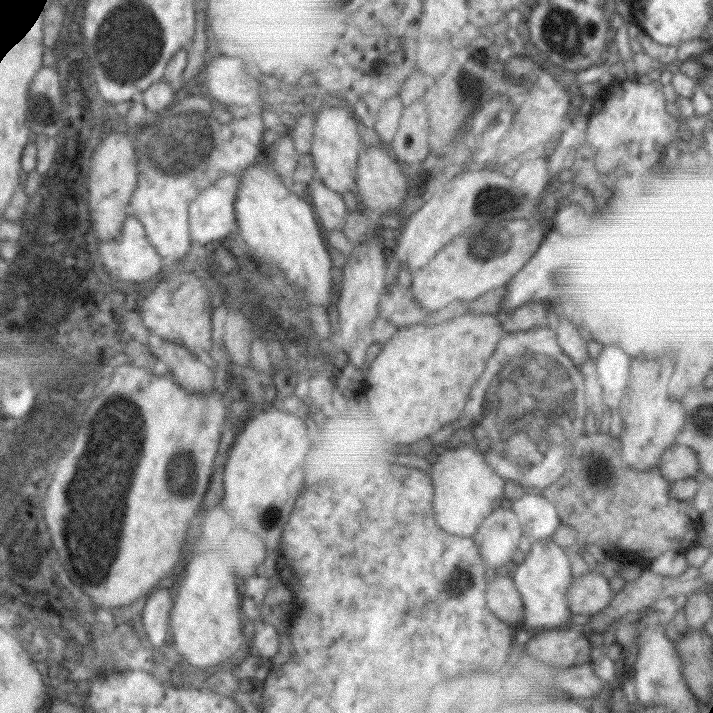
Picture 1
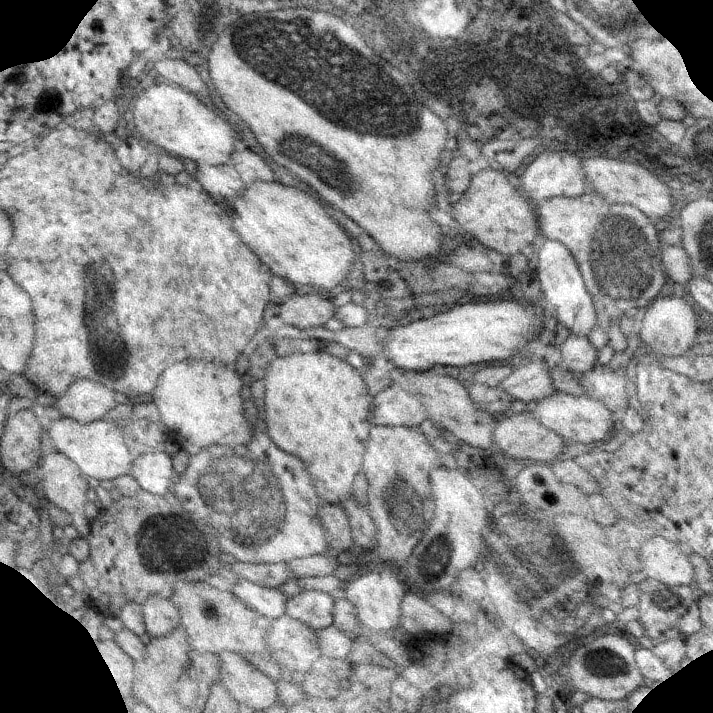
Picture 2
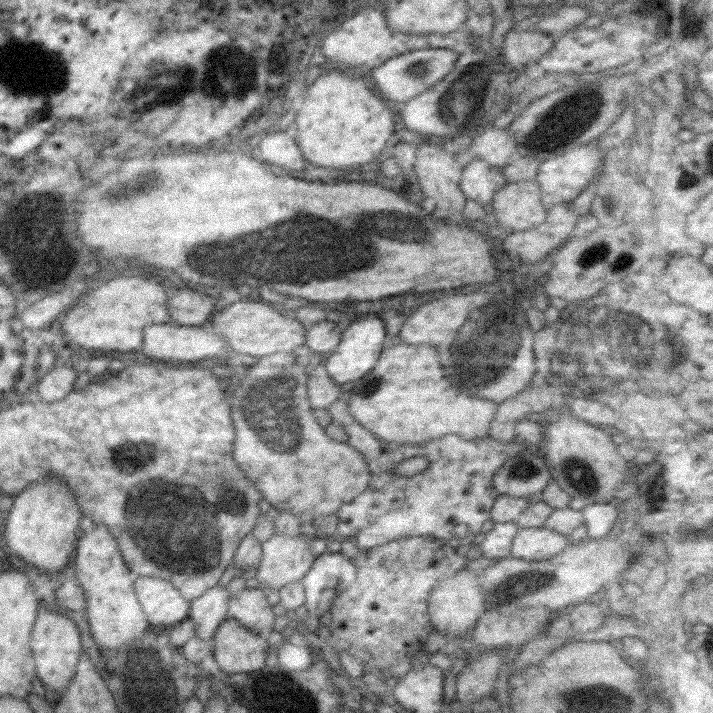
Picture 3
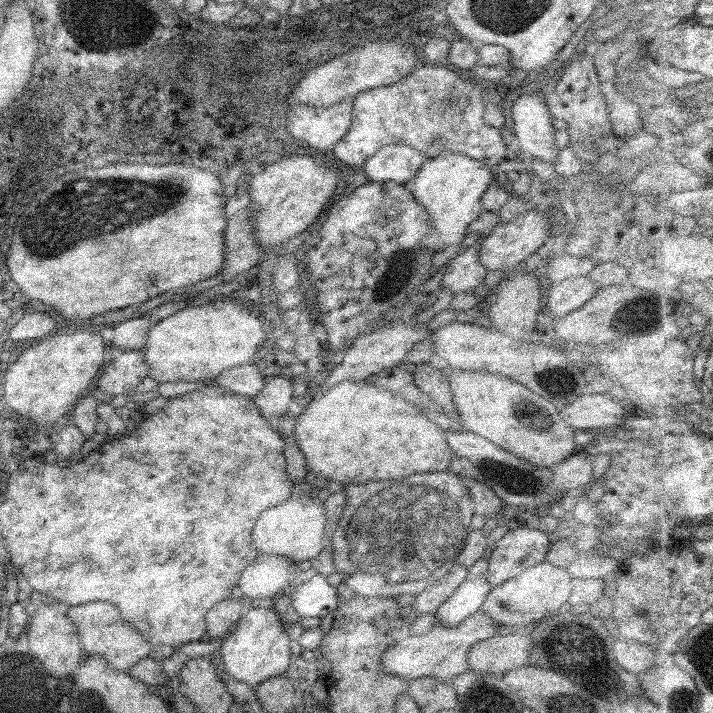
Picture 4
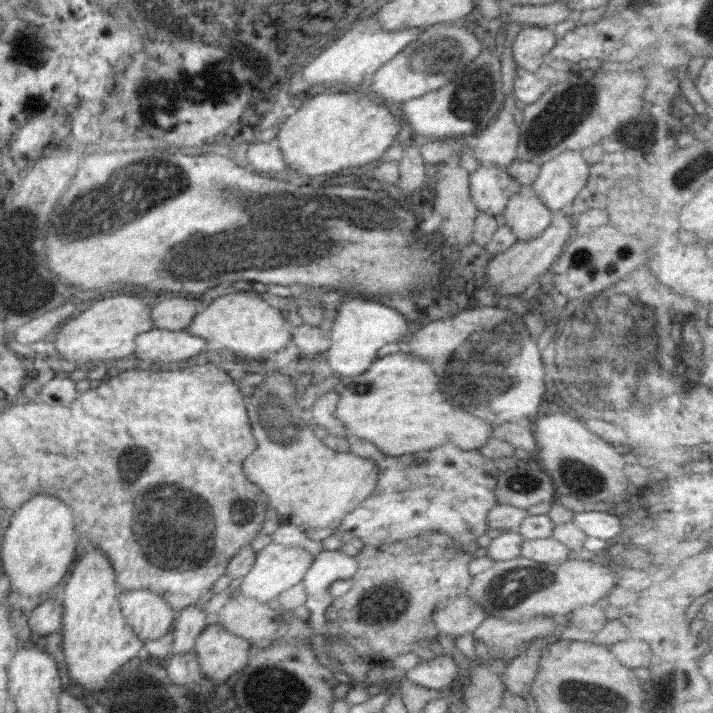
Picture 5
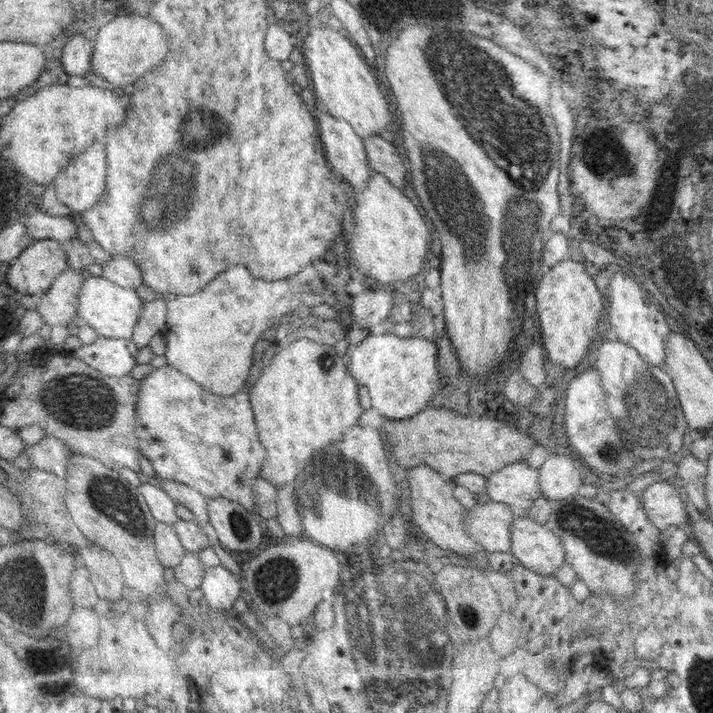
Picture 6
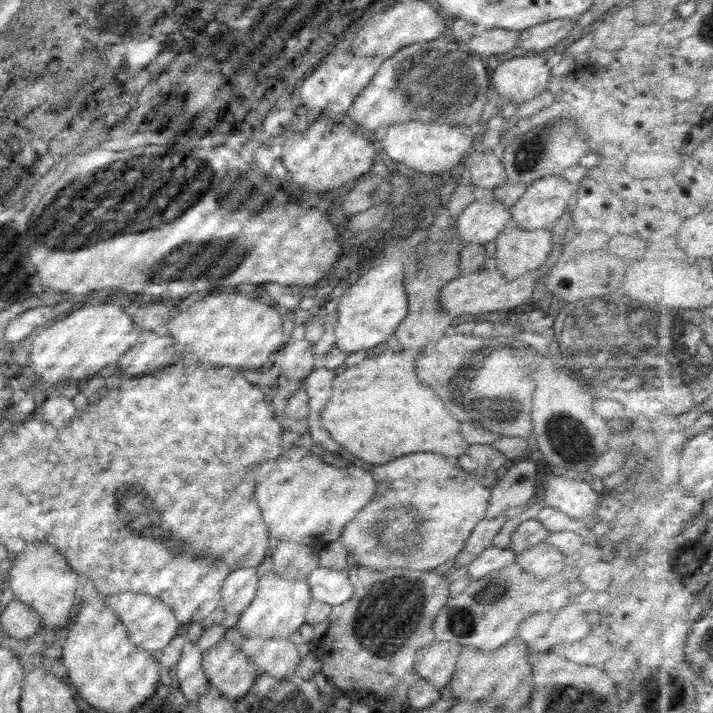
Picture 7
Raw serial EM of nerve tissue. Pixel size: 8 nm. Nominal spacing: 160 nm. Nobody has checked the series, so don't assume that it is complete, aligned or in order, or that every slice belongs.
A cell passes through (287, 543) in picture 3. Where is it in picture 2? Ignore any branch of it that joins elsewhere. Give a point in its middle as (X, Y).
(100, 450)

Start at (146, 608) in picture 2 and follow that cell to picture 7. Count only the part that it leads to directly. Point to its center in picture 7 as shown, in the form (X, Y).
(435, 662)

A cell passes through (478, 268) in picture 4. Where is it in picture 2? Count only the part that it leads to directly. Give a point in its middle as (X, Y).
(530, 382)

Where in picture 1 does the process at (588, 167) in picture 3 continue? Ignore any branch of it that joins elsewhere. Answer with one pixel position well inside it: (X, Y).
(336, 147)

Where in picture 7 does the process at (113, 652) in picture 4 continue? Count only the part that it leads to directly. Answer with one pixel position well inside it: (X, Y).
(150, 626)

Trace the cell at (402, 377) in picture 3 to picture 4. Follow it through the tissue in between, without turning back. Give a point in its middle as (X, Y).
(352, 434)

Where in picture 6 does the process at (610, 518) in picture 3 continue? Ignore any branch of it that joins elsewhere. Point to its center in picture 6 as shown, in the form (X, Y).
(220, 585)

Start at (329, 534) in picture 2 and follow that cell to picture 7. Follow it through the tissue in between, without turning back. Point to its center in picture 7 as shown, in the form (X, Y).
(479, 459)

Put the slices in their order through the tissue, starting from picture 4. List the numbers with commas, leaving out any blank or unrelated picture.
4, 1, 2, 7, 6, 5, 3

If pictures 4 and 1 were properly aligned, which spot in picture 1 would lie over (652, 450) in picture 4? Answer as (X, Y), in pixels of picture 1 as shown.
(591, 154)

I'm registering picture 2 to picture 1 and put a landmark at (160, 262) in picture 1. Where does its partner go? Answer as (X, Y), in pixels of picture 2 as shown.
(526, 204)

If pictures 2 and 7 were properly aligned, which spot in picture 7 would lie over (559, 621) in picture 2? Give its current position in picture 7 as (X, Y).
(686, 364)

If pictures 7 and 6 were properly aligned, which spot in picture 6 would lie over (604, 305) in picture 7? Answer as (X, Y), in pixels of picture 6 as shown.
(437, 612)

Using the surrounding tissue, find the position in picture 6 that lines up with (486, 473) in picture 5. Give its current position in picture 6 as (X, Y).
(244, 493)

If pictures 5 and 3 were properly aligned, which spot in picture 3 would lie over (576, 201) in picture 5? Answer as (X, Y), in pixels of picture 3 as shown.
(573, 209)

